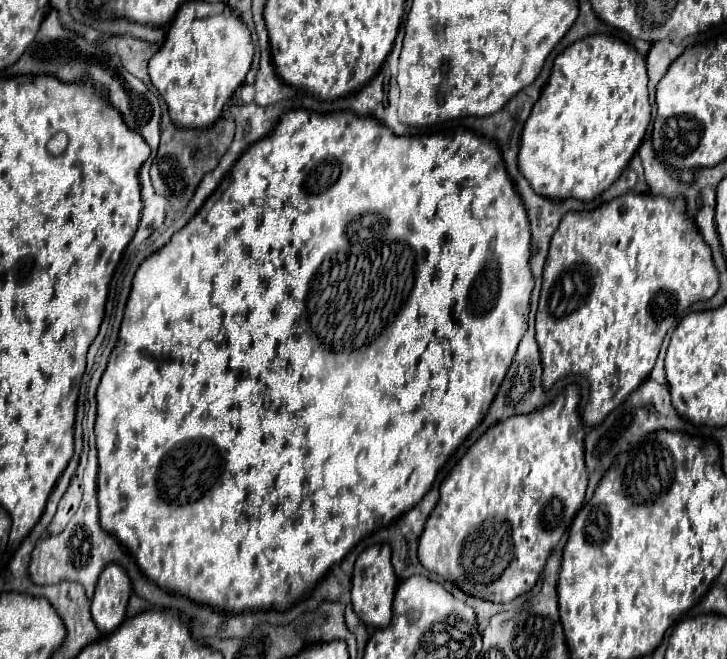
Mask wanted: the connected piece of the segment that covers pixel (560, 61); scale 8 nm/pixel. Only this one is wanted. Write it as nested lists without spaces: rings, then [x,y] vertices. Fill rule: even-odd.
[[[590,35],[554,59],[550,79],[542,89],[540,99],[532,107],[528,121],[524,123],[518,165],[532,189],[552,199],[584,199],[590,201],[606,191],[628,165],[636,149],[640,147],[646,127],[650,123],[648,103],[648,75],[646,57],[632,45],[610,37]]]

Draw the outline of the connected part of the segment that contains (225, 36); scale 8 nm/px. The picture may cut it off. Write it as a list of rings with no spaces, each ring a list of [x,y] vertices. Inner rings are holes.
[[[188,1],[176,13],[166,41],[150,59],[152,85],[164,97],[170,117],[180,127],[212,125],[232,93],[244,83],[254,59],[250,31],[242,17],[226,3]]]

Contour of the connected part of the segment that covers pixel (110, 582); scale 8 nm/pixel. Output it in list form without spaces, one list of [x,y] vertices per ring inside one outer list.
[[[118,563],[106,565],[100,573],[92,599],[92,619],[102,635],[108,635],[120,627],[126,615],[130,593],[132,587],[124,567]]]

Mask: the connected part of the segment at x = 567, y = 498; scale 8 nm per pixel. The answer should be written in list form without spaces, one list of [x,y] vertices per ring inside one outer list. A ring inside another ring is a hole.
[[[572,383],[542,409],[512,415],[492,425],[492,429],[466,451],[442,483],[440,501],[420,535],[418,559],[424,569],[492,603],[510,603],[536,585],[550,551],[568,531],[584,503],[588,471],[584,465],[580,397],[580,387]]]

